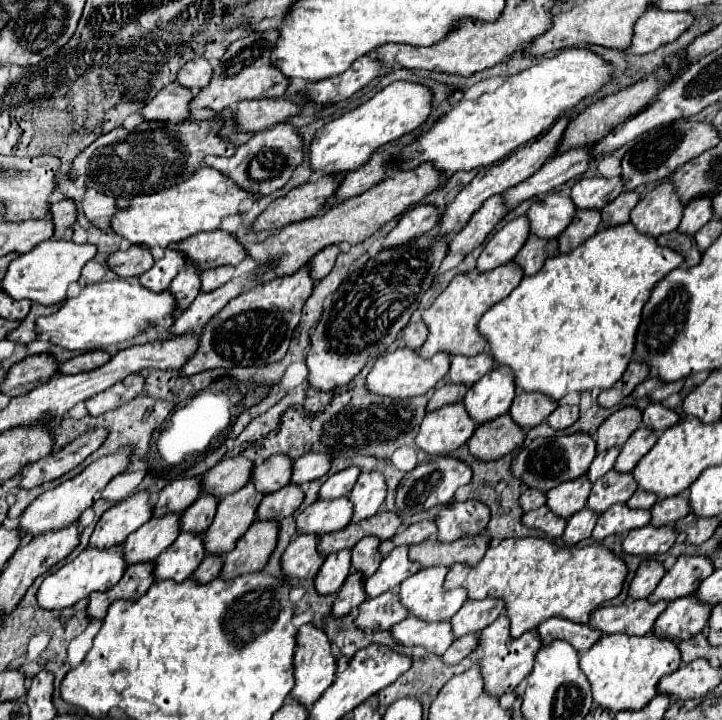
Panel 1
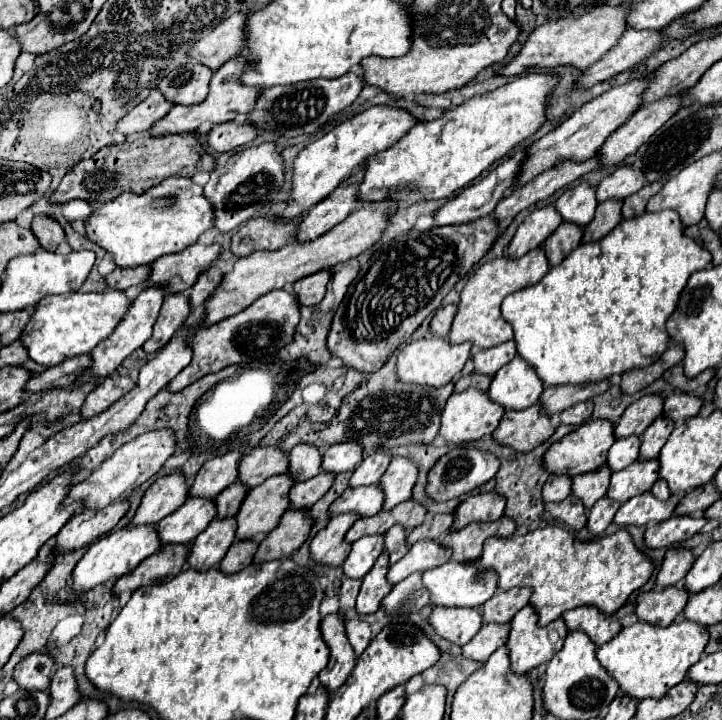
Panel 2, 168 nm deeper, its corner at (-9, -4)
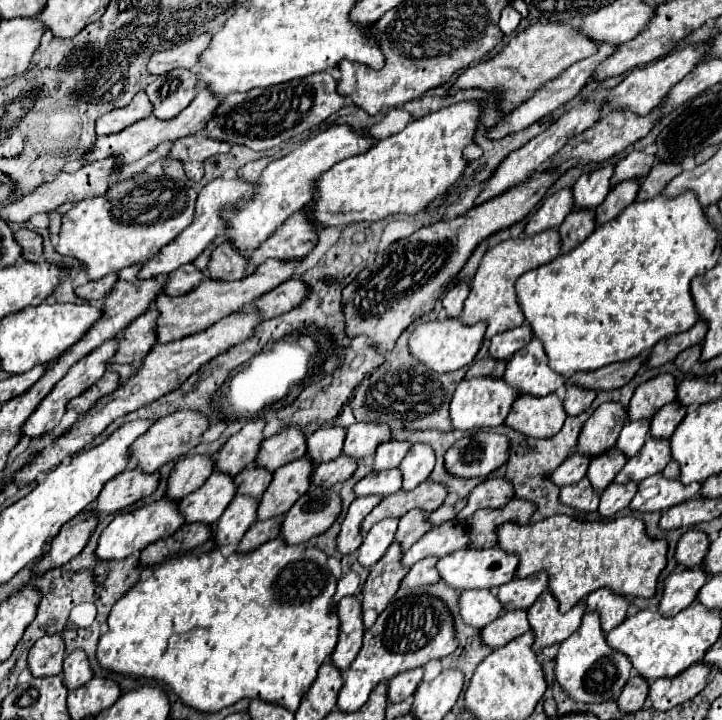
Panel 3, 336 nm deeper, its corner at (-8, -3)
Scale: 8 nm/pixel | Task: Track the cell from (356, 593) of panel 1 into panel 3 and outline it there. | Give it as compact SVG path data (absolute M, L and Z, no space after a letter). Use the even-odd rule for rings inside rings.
M392 543L386 551L386 555L372 567L366 583L362 585L362 609L374 609L382 613L392 599L392 595L398 591L400 581L406 577L408 567L402 567L400 563L402 551L400 543Z

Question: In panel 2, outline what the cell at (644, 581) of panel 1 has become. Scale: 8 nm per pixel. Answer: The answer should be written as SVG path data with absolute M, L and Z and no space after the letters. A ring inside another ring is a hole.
M681 544L675 548L669 548L663 560L663 566L657 574L657 586L673 586L679 584L683 580L683 576L691 570L695 562L693 550L691 548L683 548Z

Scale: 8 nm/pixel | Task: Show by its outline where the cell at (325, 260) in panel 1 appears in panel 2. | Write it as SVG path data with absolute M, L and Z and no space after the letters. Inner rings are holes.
M321 270L317 274L313 274L313 276L305 276L299 282L295 282L291 290L295 292L301 306L315 306L315 304L319 304L323 300L329 278L331 278L329 272Z

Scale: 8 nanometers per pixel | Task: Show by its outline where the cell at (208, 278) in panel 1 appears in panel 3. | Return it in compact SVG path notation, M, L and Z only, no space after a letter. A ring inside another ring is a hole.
M186 263L186 265L182 265L180 269L168 273L168 277L166 277L166 291L164 291L164 293L166 293L166 295L172 295L172 297L176 297L176 295L186 295L186 293L190 293L202 279L204 279L204 273L202 273L200 269L196 269L194 263Z

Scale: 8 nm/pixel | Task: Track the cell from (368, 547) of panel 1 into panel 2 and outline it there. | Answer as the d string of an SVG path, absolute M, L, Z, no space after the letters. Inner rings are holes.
M395 524L393 528L389 528L385 532L385 550L389 552L389 560L391 564L395 564L397 560L401 560L407 554L407 536L405 536L405 528L401 524Z

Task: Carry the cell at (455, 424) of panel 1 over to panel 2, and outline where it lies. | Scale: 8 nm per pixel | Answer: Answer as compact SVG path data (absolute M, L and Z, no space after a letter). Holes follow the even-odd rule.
M467 388L447 400L439 434L453 444L473 442L493 434L503 414L505 408L495 404L487 392Z

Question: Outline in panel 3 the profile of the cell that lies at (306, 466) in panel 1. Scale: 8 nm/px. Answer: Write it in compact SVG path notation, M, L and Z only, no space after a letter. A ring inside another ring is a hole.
M356 423L346 431L342 455L348 455L352 459L374 455L376 447L388 439L390 439L390 431L386 431L386 427L376 423Z

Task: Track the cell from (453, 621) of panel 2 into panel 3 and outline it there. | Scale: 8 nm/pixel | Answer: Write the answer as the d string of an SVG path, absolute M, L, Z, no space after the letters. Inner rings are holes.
M464 591L458 597L458 609L466 625L474 629L482 629L500 615L502 607L498 607L498 599L494 599L494 591Z

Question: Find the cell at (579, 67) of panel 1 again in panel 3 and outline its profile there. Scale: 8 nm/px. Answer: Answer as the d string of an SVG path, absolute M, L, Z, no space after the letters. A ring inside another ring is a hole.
M482 101L454 103L412 121L400 133L378 141L370 151L336 163L316 181L318 193L310 203L312 219L320 227L328 227L424 211L432 201L448 195L462 179L468 167L464 149L474 143L482 113Z

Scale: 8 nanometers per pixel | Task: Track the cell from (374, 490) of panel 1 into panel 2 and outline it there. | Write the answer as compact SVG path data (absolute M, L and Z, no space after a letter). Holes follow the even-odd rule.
M397 456L393 458L391 466L381 478L381 486L385 492L385 506L383 508L395 508L397 504L411 498L411 490L417 482L419 466L409 456Z

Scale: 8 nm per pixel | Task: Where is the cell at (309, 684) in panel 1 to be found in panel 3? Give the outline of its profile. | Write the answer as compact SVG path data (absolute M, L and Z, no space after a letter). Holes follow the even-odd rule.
M354 595L340 599L336 605L336 613L340 619L340 635L338 645L332 653L332 665L340 671L346 671L362 647L364 627L362 627L360 599Z

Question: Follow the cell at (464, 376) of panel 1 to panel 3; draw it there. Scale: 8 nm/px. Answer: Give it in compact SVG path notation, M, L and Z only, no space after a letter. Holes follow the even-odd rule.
M528 325L510 329L510 331L506 331L502 335L496 335L492 339L492 345L488 349L488 355L494 357L496 361L506 361L518 349L522 349L526 343L530 343L530 339L532 339L532 335L530 335L530 327Z

